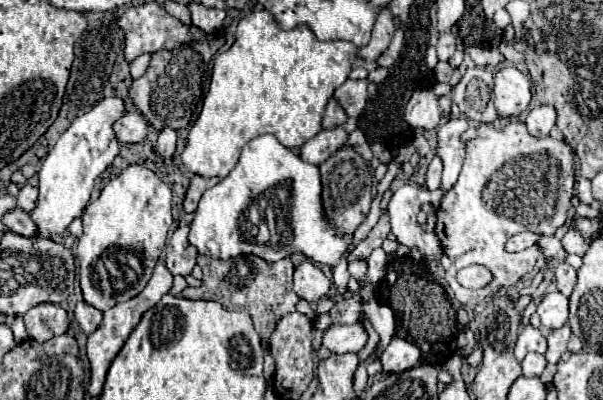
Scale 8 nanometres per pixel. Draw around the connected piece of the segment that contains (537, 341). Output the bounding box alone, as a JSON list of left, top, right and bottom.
[514,325,546,361]

